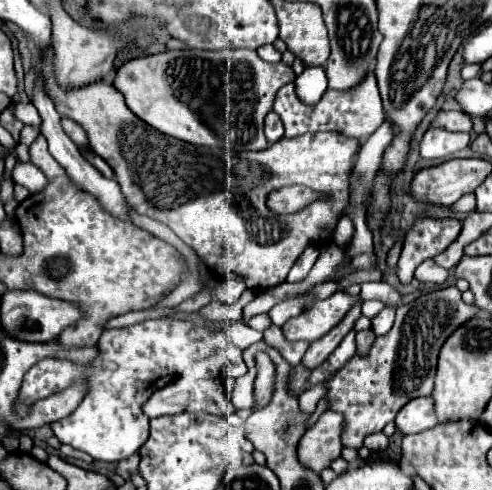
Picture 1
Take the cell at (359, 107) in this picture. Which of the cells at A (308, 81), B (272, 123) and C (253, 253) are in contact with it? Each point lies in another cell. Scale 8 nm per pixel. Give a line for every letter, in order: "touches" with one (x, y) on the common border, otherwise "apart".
A: touches (305, 101)
B: touches (281, 121)
C: touches (325, 130)

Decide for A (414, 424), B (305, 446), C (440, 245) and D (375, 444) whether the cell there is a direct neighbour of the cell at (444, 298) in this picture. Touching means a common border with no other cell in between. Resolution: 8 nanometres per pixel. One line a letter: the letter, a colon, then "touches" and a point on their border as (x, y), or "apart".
A: touches (409, 401)
B: touches (342, 424)
C: apart
D: touches (369, 433)

